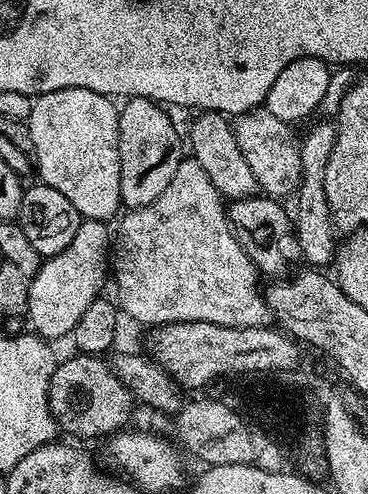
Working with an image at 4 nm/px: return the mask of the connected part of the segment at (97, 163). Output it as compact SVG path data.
M66 88L65 90L53 90L49 94L41 94L34 97L31 113L25 121L29 134L33 134L33 150L35 151L35 167L37 176L42 183L53 186L53 190L61 190L61 194L65 194L65 198L69 198L69 202L73 202L73 206L79 212L80 217L88 220L110 221L110 216L115 211L120 211L121 205L121 162L119 161L119 108L116 101L109 96L102 96L93 90L85 90L84 88Z

